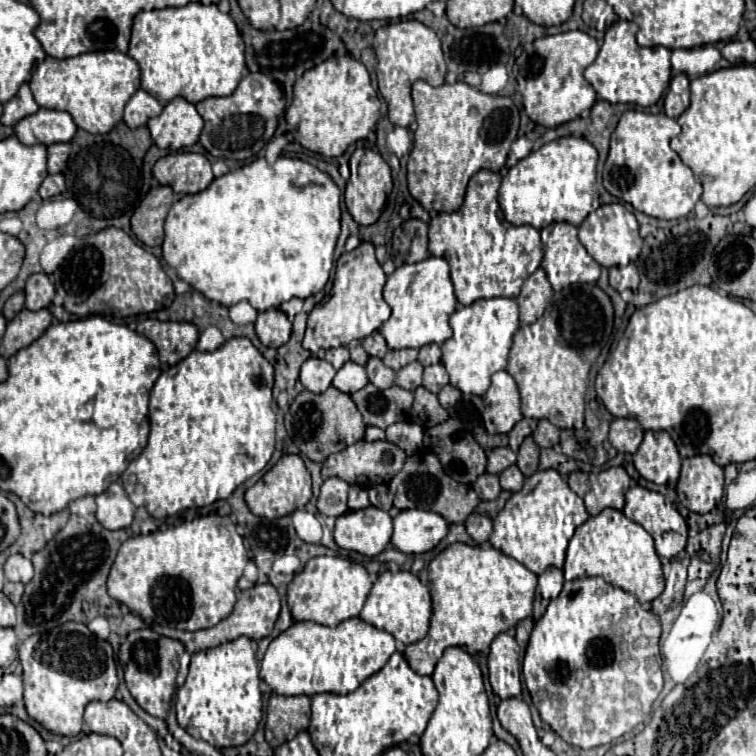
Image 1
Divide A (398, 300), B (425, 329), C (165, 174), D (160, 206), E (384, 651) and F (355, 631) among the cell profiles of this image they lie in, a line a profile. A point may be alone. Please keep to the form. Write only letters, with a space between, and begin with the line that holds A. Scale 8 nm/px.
A B
C
D
E F

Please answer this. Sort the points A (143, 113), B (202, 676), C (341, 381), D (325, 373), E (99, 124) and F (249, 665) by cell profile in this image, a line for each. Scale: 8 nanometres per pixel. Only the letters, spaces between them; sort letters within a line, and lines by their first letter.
A
B F
C
D
E

